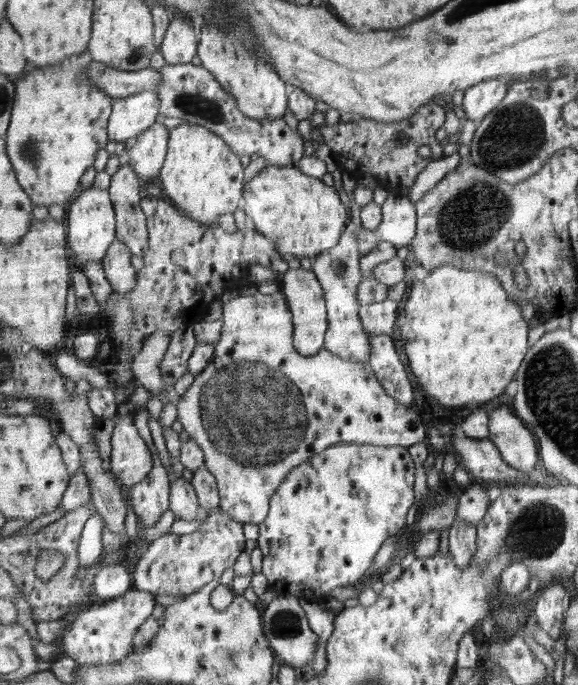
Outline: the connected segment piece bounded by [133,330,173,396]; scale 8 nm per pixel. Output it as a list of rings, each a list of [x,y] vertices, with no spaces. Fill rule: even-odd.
[[[157,330],[146,336],[144,348],[133,362],[135,379],[139,379],[153,395],[158,396],[166,390],[166,382],[159,372],[159,367],[171,346],[172,335],[166,330]]]

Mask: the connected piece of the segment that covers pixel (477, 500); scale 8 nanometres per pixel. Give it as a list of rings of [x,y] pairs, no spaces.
[[[472,482],[469,488],[459,494],[458,500],[459,510],[457,510],[456,520],[458,516],[461,520],[476,526],[485,518],[491,504],[487,491]]]

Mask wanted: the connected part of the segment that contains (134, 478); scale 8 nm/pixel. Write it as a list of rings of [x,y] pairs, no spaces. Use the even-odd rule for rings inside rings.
[[[133,414],[115,420],[111,435],[111,471],[126,487],[135,487],[153,470],[153,454],[149,444],[135,428]]]

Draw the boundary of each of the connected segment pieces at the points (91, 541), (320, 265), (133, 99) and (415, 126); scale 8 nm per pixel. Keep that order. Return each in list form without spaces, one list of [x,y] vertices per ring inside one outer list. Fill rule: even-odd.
[[[97,511],[90,516],[82,532],[80,547],[78,548],[82,567],[89,568],[89,566],[93,566],[96,560],[104,553],[103,530],[106,527],[106,522],[101,513]]]
[[[349,220],[349,226],[345,228],[340,243],[315,258],[312,270],[323,286],[325,302],[328,306],[330,325],[326,332],[324,348],[334,352],[337,356],[341,356],[343,360],[369,363],[372,355],[372,344],[369,333],[365,330],[361,320],[360,309],[362,305],[357,300],[357,291],[359,291],[359,285],[361,285],[364,277],[360,271],[360,260],[357,226],[353,220]]]
[[[155,90],[138,92],[129,98],[115,98],[109,119],[110,140],[125,143],[149,130],[161,115],[161,105],[160,94]]]
[[[429,102],[408,119],[386,123],[355,118],[335,125],[323,123],[320,126],[320,133],[323,135],[324,144],[331,148],[332,156],[341,171],[348,172],[355,179],[375,174],[381,182],[389,186],[391,192],[409,196],[410,188],[429,163],[444,158],[443,147],[435,136],[437,130],[443,128],[443,124],[445,124],[445,109],[439,104]],[[421,146],[430,147],[430,157],[419,156]]]

